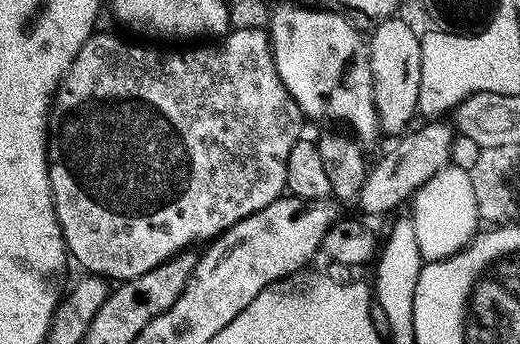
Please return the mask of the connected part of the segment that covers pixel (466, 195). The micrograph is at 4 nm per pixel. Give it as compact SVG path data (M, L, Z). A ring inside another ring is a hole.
M452 165L429 177L429 181L415 192L410 207L409 218L415 226L417 245L427 261L456 255L475 238L481 227L477 199L473 195L473 183L468 172Z

